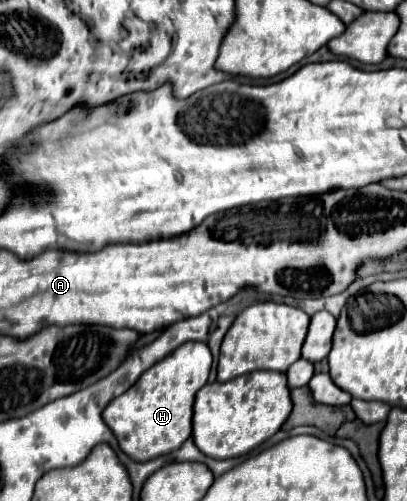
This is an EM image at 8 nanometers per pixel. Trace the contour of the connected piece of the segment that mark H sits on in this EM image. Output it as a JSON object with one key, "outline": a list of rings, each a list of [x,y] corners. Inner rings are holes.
{"outline":[[[185,343],[163,361],[155,363],[127,393],[115,397],[103,411],[103,421],[119,441],[119,447],[133,461],[149,461],[177,451],[191,437],[195,393],[207,383],[211,351],[203,343]]]}

